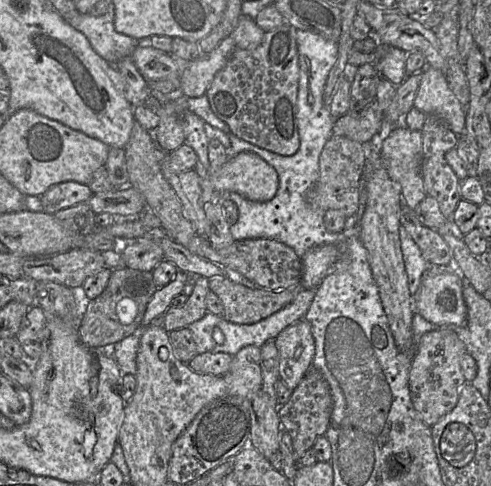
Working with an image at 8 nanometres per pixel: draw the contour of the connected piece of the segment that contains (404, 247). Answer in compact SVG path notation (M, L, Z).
M401 225L399 238L410 293L414 296L418 292L421 279L430 268L430 264L424 259L417 244Z

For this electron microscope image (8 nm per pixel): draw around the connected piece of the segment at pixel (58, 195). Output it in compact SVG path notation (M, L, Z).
M74 181L62 182L51 186L40 196L42 211L55 215L60 210L87 203L93 192L88 185Z

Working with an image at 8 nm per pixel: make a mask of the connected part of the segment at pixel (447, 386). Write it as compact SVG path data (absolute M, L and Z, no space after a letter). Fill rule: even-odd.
M447 327L426 332L419 339L411 360L408 377L410 397L423 422L432 427L456 406L461 388L466 383L461 370L461 356L467 352L456 332Z

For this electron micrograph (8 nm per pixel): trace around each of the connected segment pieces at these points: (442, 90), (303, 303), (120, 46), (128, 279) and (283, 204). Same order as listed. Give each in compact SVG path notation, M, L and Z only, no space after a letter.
M426 66L418 88L414 107L425 114L438 116L455 134L465 134L466 109L451 90L446 76Z
M302 290L290 304L281 310L257 323L247 325L235 324L224 319L222 315L207 312L202 319L187 326L196 344L196 355L211 352L234 356L245 346L261 347L265 342L274 340L288 326L304 319L314 297L315 290Z
M109 4L108 11L100 16L79 13L65 19L72 27L82 32L92 48L102 58L114 65L125 57L131 57L139 40L119 33L114 27L115 6Z
M115 268L103 293L88 304L79 327L81 342L90 348L104 348L138 333L147 306L157 289L152 271Z
M297 29L299 82L297 95L297 127L300 146L291 156L283 156L256 146L234 135L229 126L220 120L211 110L206 94L200 97L186 97L186 108L202 118L204 130L209 140L217 139L226 148L228 158L240 152L253 152L270 164L278 174L279 188L273 199L267 202L248 200L235 192L224 192L220 199L230 199L238 207L238 220L230 226L234 240L273 239L291 247L299 258L312 247L332 244L340 252L346 240L342 232L329 232L324 226L324 213L316 212L306 201L306 192L319 177L319 157L332 136L332 128L336 119L331 116L329 106L324 104L323 91L330 70L338 59L338 43L324 38L322 35L307 30Z

